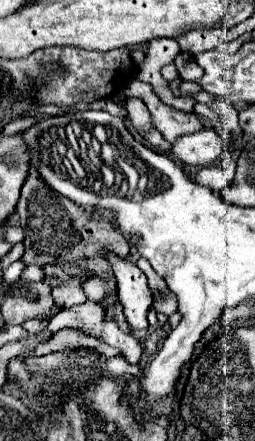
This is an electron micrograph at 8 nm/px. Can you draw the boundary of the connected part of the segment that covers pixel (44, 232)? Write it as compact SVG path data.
M38 176L26 178L16 208L20 216L20 228L24 232L24 254L20 260L26 266L60 264L82 258L104 258L106 254L116 254L118 258L128 256L128 242L124 236L120 236L120 232L116 232L106 212L100 216L100 220L92 220L84 208L52 192L52 188L48 188Z

